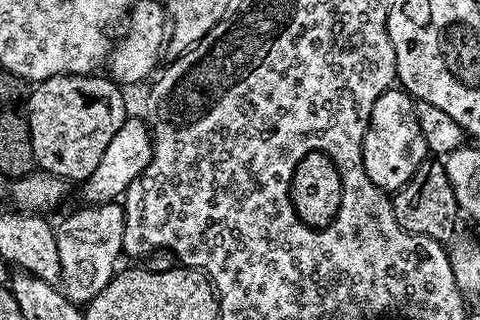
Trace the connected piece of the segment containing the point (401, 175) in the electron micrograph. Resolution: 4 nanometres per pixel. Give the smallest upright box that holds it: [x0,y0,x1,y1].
[363,89,429,193]

